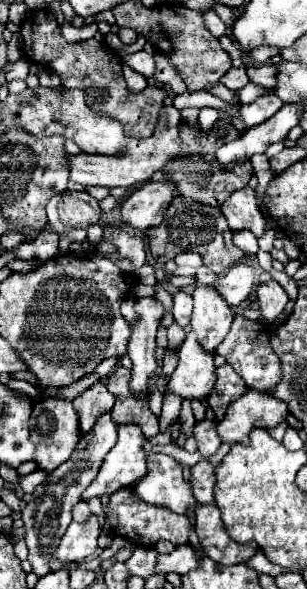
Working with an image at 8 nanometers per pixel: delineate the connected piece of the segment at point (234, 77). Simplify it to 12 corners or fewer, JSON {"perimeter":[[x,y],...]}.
{"perimeter":[[242,67],[232,69],[220,79],[228,89],[242,89],[250,79]]}

